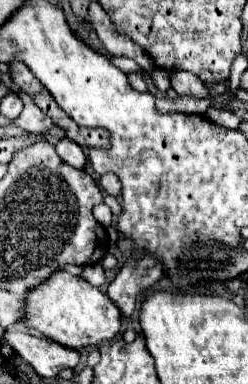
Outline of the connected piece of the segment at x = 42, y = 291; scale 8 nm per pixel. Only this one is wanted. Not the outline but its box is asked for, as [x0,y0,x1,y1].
[25,270,121,350]

